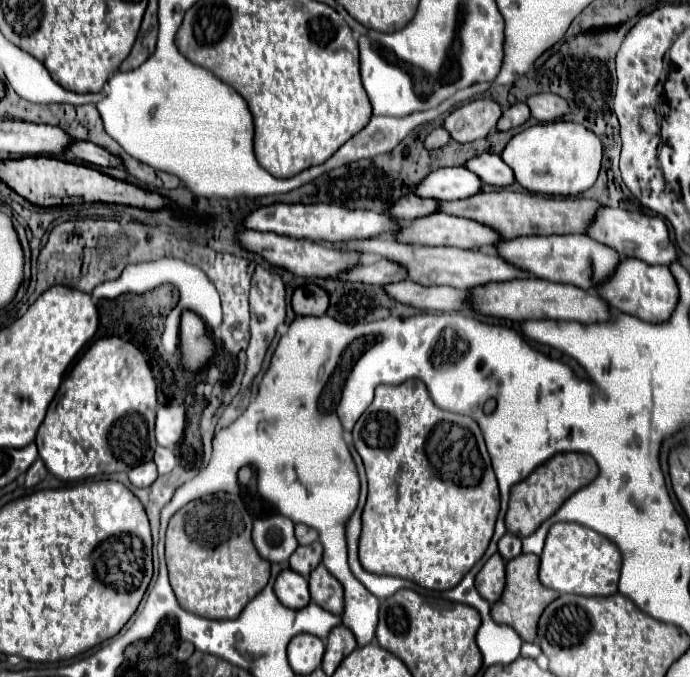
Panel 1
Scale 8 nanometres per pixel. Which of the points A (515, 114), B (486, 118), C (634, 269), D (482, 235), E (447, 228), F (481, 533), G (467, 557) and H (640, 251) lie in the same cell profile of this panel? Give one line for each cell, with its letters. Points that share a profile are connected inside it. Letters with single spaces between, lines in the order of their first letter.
A
B
C
D E
F G
H

